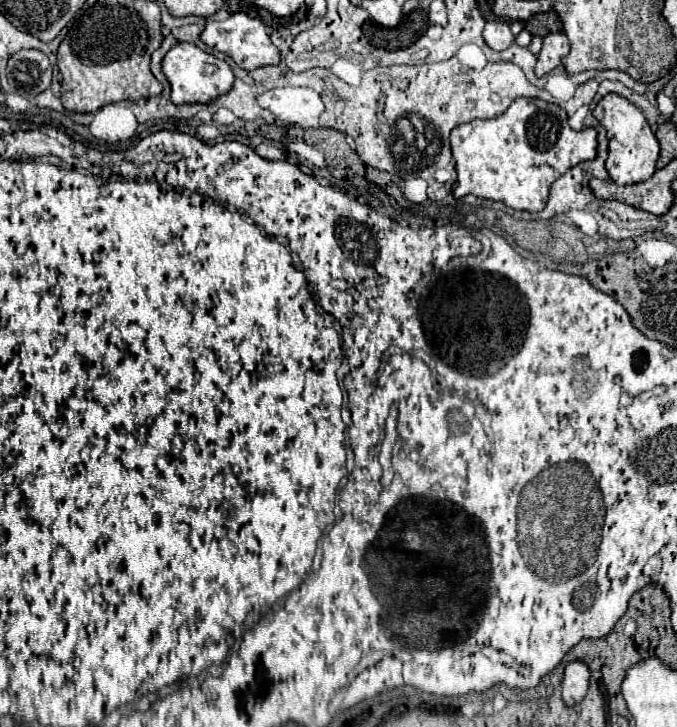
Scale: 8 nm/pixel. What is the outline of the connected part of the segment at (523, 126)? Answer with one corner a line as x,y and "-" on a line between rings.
516,98
512,106
492,120
472,120
460,124
450,134
452,156
456,160
458,182
452,188
456,198
474,194
504,202
514,210
542,212
550,186
570,166
596,158
598,138
594,128
580,132
568,126
568,114
538,98

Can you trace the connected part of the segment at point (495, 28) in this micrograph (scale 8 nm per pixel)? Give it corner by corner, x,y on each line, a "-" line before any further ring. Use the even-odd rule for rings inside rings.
490,20
484,26
484,42
492,50
506,50
514,44
514,34
508,28
508,22
504,20

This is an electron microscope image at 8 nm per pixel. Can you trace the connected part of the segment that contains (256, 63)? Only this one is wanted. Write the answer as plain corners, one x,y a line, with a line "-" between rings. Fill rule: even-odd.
236,12
224,22
208,22
204,32
200,34
200,40
210,48
228,54
244,70
256,70
260,66
280,62
280,50
270,42
270,36
266,34
266,26
258,18
250,18
244,12

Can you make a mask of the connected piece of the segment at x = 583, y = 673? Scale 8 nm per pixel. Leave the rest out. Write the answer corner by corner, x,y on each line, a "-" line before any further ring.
570,662
564,670
564,680
562,680
562,698
568,706
574,706
576,702
580,702
586,692
588,692
588,684
590,684
590,668
582,662

